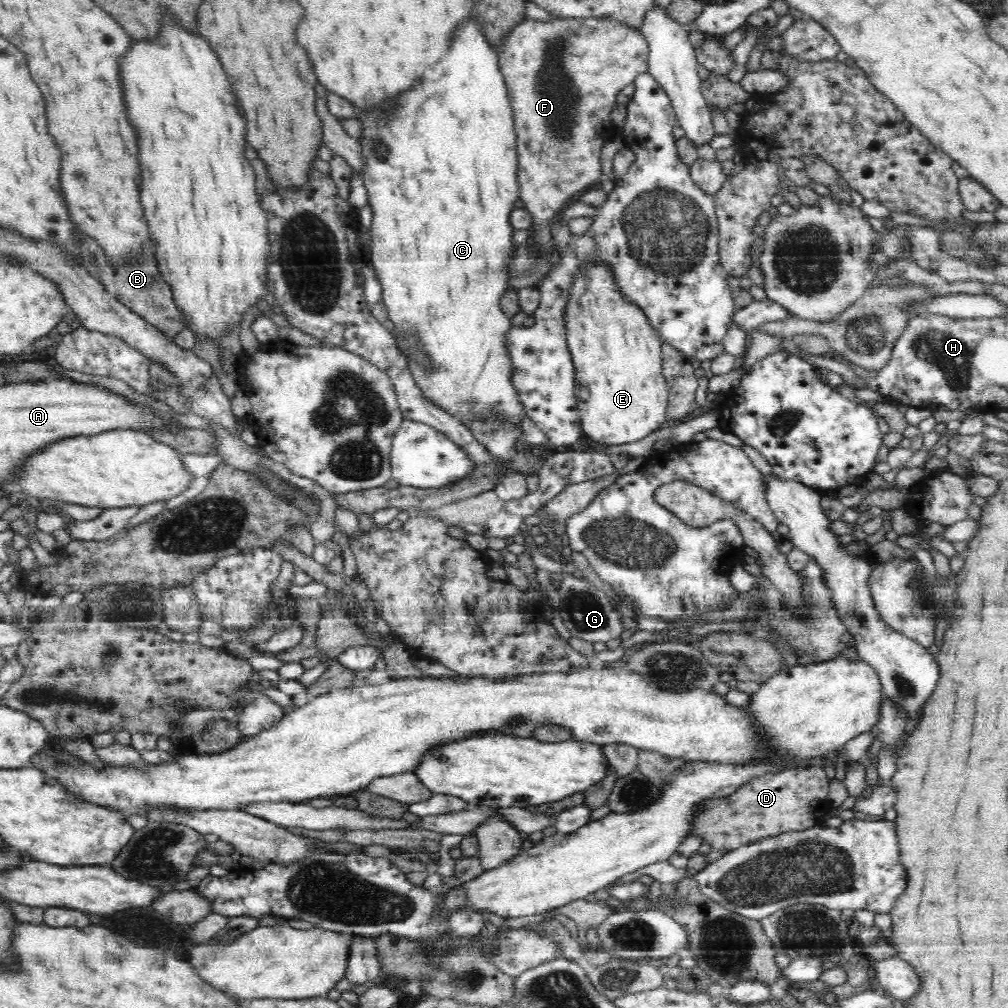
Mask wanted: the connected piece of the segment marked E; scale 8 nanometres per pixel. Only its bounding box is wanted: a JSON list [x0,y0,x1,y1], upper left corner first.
[562,258,669,445]

